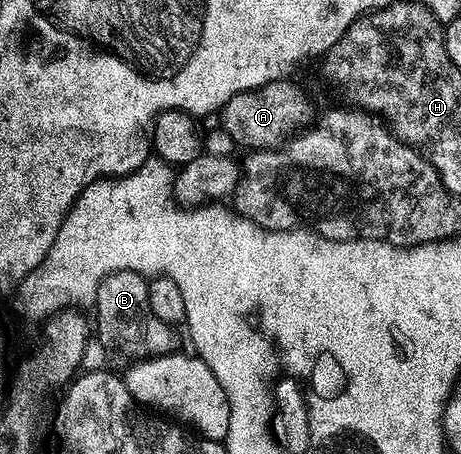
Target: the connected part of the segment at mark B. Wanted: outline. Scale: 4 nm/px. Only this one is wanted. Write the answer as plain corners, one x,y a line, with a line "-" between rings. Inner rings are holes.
130,270
106,274
104,280
97,283
95,338
111,353
118,354
121,358
130,358
129,362
133,364
144,362
147,358
174,353
178,349
178,331
163,324
163,320
159,320
159,316
151,312
151,304
147,300
148,291
146,275

